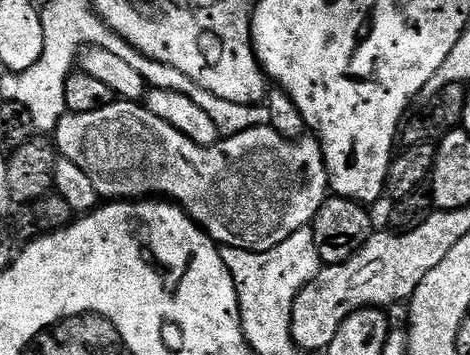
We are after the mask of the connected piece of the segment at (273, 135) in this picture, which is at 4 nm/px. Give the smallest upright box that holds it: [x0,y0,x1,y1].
[52,99,330,252]

